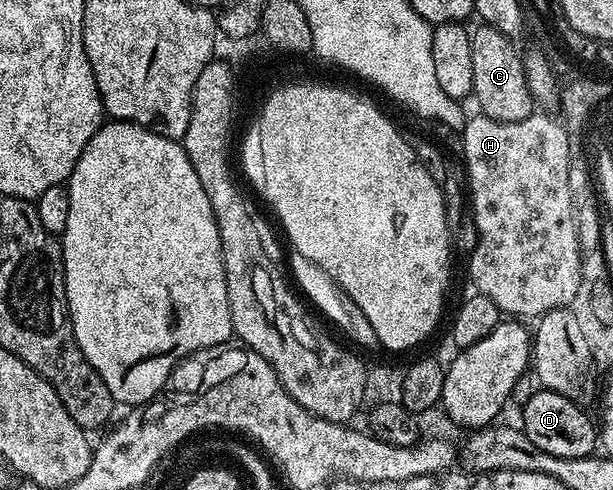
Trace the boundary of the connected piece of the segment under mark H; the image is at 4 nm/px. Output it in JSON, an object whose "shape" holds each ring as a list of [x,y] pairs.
{"shape":[[[534,111],[526,119],[522,119],[518,123],[502,123],[501,121],[495,121],[489,117],[483,115],[475,115],[476,117],[469,116],[464,122],[464,128],[462,130],[462,136],[464,136],[464,165],[468,168],[468,181],[466,177],[466,185],[470,190],[470,217],[476,220],[476,250],[472,253],[472,258],[468,261],[468,273],[472,276],[472,285],[479,296],[485,297],[493,301],[496,306],[499,307],[501,314],[507,315],[512,319],[525,319],[524,317],[532,317],[532,319],[539,319],[544,313],[554,311],[555,309],[562,308],[564,306],[569,306],[572,304],[572,300],[580,293],[580,288],[582,286],[582,274],[580,272],[580,258],[582,256],[580,251],[580,240],[578,239],[578,231],[576,230],[576,211],[572,204],[572,197],[568,194],[569,189],[569,178],[570,171],[566,168],[564,159],[572,151],[569,147],[568,141],[550,141],[550,139],[567,139],[567,135],[562,135],[562,137],[546,137],[546,119],[549,114],[544,111]]]}

